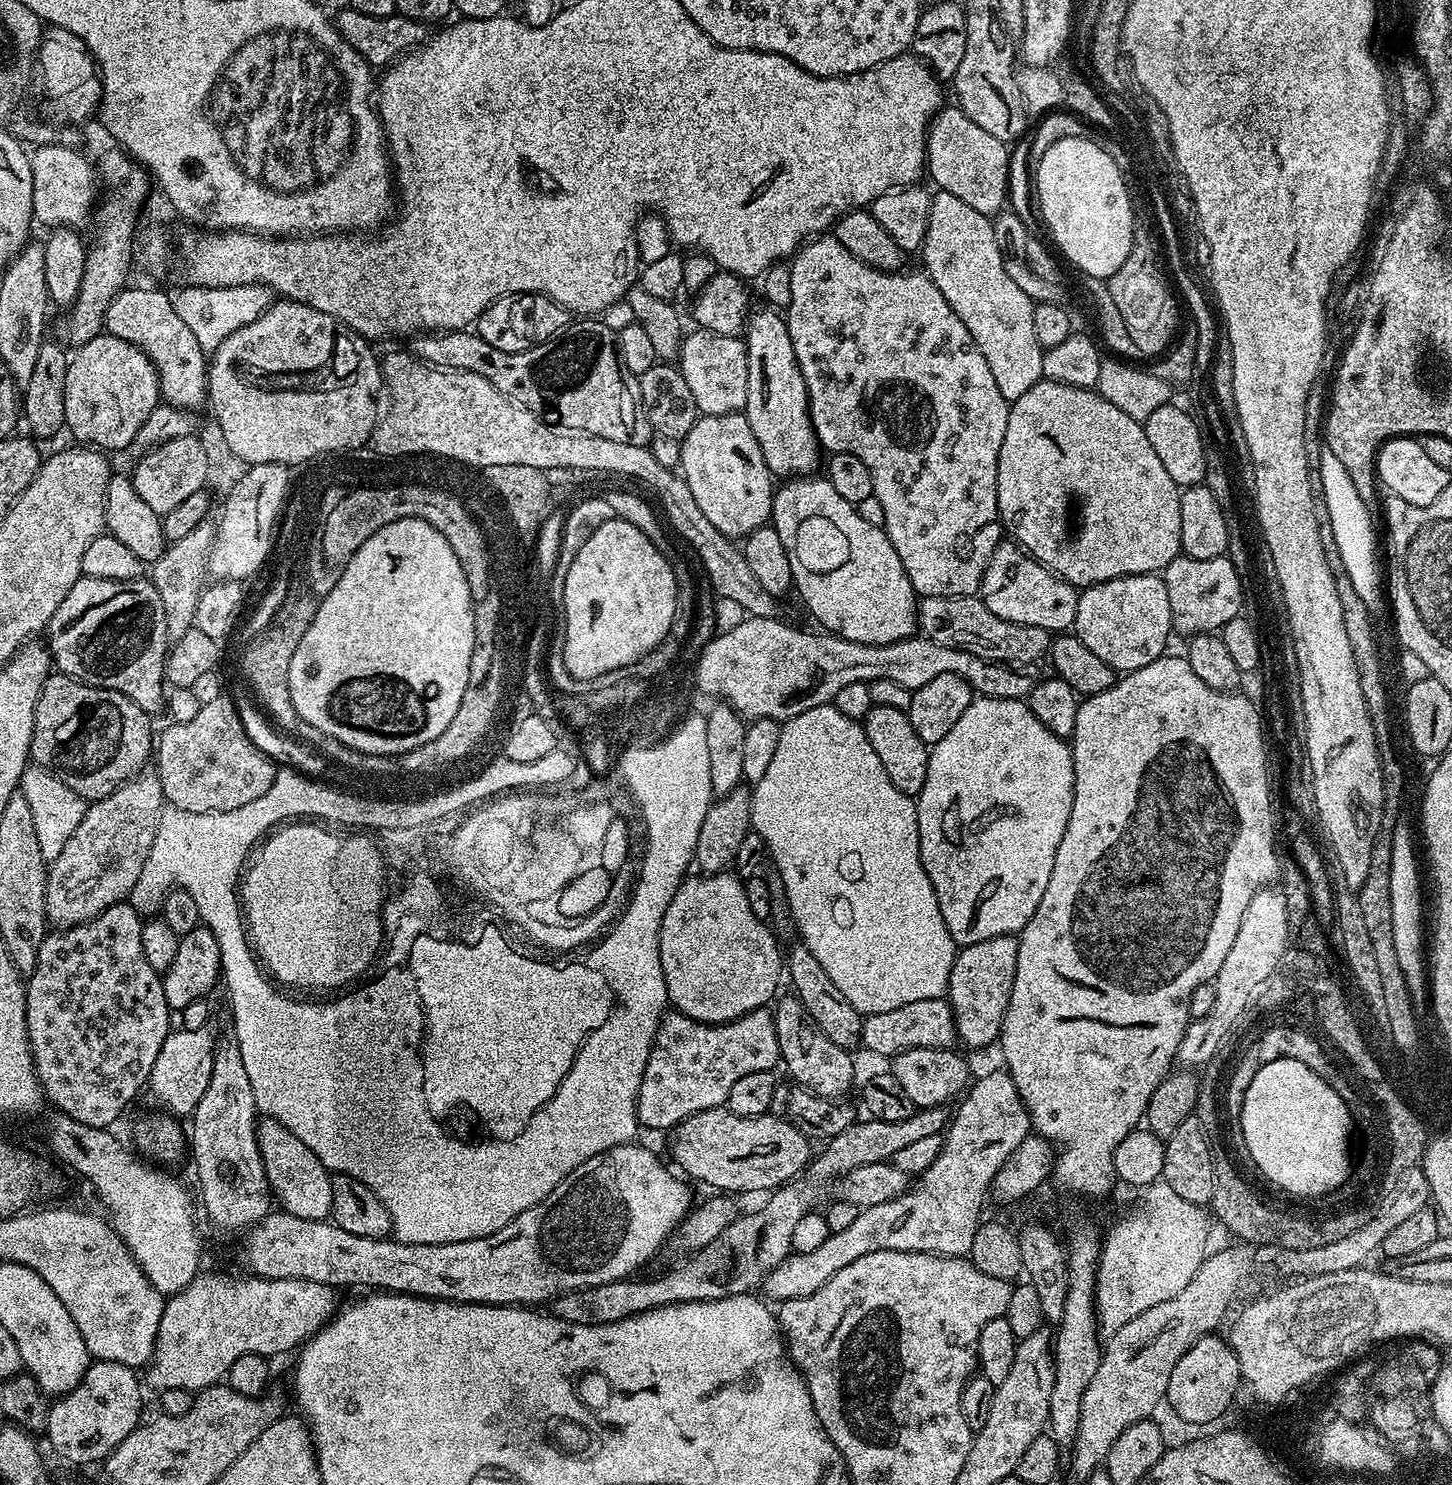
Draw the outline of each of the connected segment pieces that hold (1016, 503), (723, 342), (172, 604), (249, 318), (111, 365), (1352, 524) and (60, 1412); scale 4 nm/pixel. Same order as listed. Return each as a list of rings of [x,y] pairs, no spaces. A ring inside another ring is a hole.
[[[1041,378],[1034,386],[1030,386],[1030,390],[1026,390],[1026,394],[1022,394],[1022,398],[1011,401],[1006,422],[1006,438],[1002,438],[1002,450],[998,454],[996,493],[998,494],[998,519],[1001,525],[1007,526],[1007,535],[1009,532],[1012,535],[1009,537],[1028,555],[1062,577],[1067,584],[1080,590],[1119,576],[1147,576],[1163,573],[1164,567],[1182,552],[1180,547],[1181,489],[1174,482],[1174,478],[1166,474],[1166,466],[1162,466],[1158,454],[1154,454],[1154,446],[1150,446],[1150,438],[1146,438],[1143,423],[1130,418],[1130,414],[1118,410],[1114,402],[1106,402],[1106,398],[1102,398],[1099,392],[1090,388],[1079,388]]]
[[[692,330],[680,341],[678,367],[682,378],[686,378],[686,386],[690,386],[690,394],[694,394],[697,413],[717,416],[747,409],[750,366],[747,343],[740,336]]]
[[[211,519],[203,520],[186,538],[171,541],[164,552],[151,565],[150,579],[158,590],[158,598],[162,598],[162,610],[166,610],[166,630],[169,641],[182,638],[186,630],[194,626],[194,610],[198,610],[200,589],[206,584],[208,555],[212,552],[212,539],[216,529]]]
[[[247,283],[244,286],[198,287],[185,285],[178,294],[173,295],[172,305],[202,346],[206,354],[211,354],[234,330],[249,324],[261,315],[274,300],[272,289],[265,284]]]
[[[101,334],[71,353],[64,401],[64,423],[76,439],[73,441],[113,454],[119,448],[120,451],[128,449],[150,410],[161,403],[160,375],[139,346],[117,336]]]
[[[1324,442],[1321,446],[1320,473],[1324,484],[1324,498],[1328,505],[1330,521],[1334,531],[1334,537],[1338,545],[1338,551],[1350,576],[1356,593],[1365,602],[1367,608],[1373,610],[1375,619],[1385,622],[1390,616],[1390,604],[1387,595],[1382,592],[1382,578],[1378,570],[1378,560],[1372,549],[1376,546],[1376,534],[1374,532],[1374,517],[1366,510],[1365,503],[1358,495],[1350,474],[1343,469],[1342,462],[1334,455],[1332,445]]]
[[[96,1360],[89,1363],[86,1374],[74,1390],[51,1401],[48,1409],[48,1444],[64,1460],[72,1464],[96,1464],[108,1456],[141,1423],[140,1411],[144,1400],[140,1397],[137,1369]]]

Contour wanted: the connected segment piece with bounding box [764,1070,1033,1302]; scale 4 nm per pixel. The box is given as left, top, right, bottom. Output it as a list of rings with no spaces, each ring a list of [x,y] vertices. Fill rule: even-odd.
[[[999,1071],[986,1073],[976,1085],[973,1083],[967,1089],[966,1095],[959,1101],[960,1109],[957,1110],[956,1116],[954,1112],[943,1133],[940,1152],[933,1164],[917,1179],[920,1180],[917,1184],[915,1181],[907,1192],[882,1206],[870,1206],[861,1210],[857,1220],[850,1227],[841,1232],[832,1233],[826,1238],[826,1242],[822,1242],[822,1246],[818,1246],[818,1250],[812,1250],[805,1256],[789,1254],[783,1263],[765,1277],[764,1291],[766,1290],[767,1294],[776,1298],[778,1302],[809,1297],[830,1277],[838,1274],[842,1266],[850,1266],[850,1262],[858,1262],[862,1254],[870,1254],[878,1250],[933,1252],[936,1256],[967,1257],[970,1246],[974,1242],[974,1234],[982,1223],[980,1211],[984,1208],[984,1196],[986,1200],[994,1182],[994,1174],[1002,1170],[1006,1158],[1010,1158],[1010,1154],[1014,1154],[1014,1150],[1018,1150],[1018,1146],[1022,1146],[1024,1139],[1033,1131],[1032,1119],[1028,1116],[1026,1106],[1018,1094],[1018,1086],[1014,1086],[1009,1072]]]

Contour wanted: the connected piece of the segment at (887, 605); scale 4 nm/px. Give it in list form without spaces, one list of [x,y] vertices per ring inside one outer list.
[[[792,478],[775,489],[772,498],[772,518],[771,527],[778,530],[778,538],[782,538],[782,546],[788,548],[788,557],[790,558],[790,570],[792,571],[792,583],[795,591],[800,591],[800,596],[804,599],[806,607],[812,611],[812,616],[820,624],[825,624],[829,633],[841,636],[847,640],[854,642],[862,642],[863,644],[889,644],[890,642],[898,642],[905,640],[907,636],[913,635],[917,631],[916,623],[916,606],[918,597],[915,590],[912,589],[910,578],[906,574],[906,570],[902,566],[902,558],[898,558],[898,554],[894,550],[894,546],[890,542],[887,532],[879,524],[871,524],[866,522],[866,518],[862,518],[859,507],[857,505],[846,502],[846,498],[842,498],[842,494],[838,494],[838,490],[834,490],[834,486],[826,478],[820,480],[812,480],[816,478]]]

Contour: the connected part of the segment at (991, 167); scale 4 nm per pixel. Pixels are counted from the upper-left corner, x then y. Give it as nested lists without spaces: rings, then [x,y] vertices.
[[[958,106],[951,107],[941,107],[929,123],[927,175],[932,175],[937,189],[954,194],[954,198],[962,198],[962,202],[978,210],[978,214],[995,217],[1005,207],[1004,199],[1008,196],[1009,145],[982,130],[978,122],[970,122],[968,115]]]

